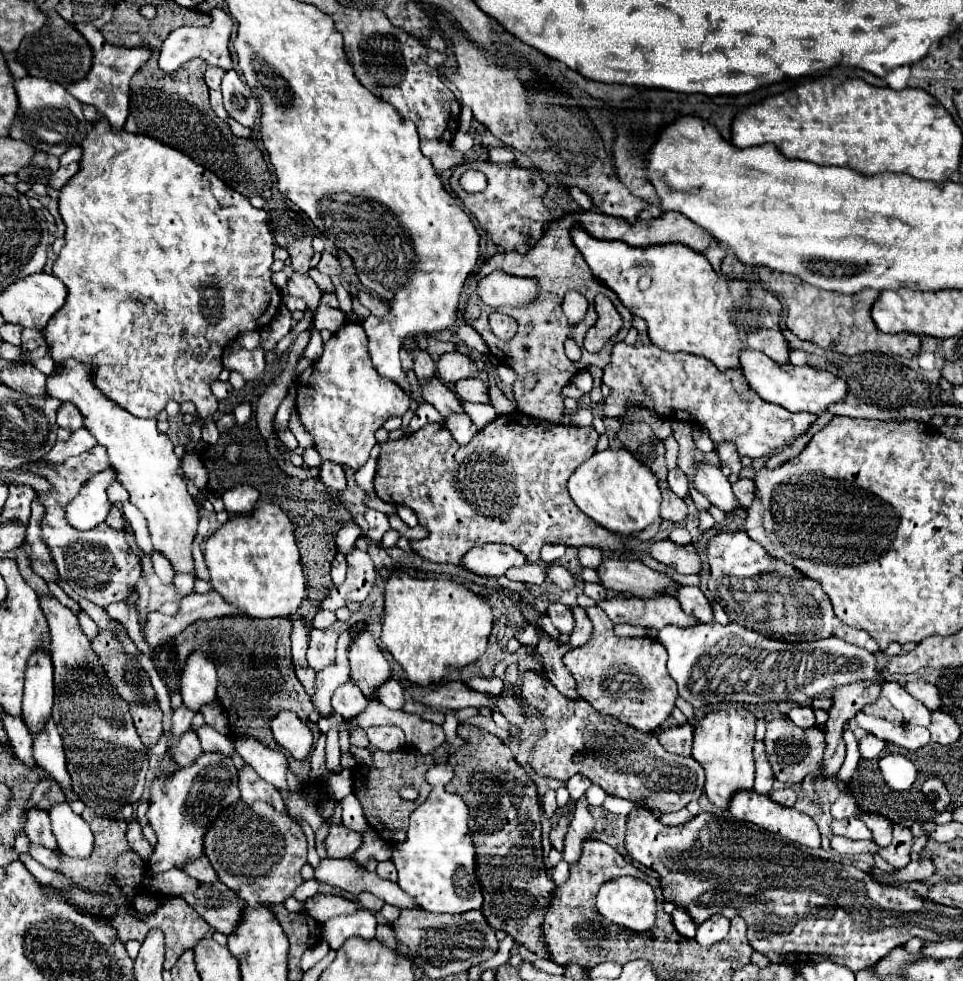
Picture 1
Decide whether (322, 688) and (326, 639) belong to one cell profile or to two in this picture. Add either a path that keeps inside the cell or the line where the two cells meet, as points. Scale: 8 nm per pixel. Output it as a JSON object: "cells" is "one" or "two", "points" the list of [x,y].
{"cells":"two","points":[[316,673],[320,672],[321,670],[323,670],[323,668],[326,668],[331,664],[335,664],[336,647],[338,644],[339,634]]}

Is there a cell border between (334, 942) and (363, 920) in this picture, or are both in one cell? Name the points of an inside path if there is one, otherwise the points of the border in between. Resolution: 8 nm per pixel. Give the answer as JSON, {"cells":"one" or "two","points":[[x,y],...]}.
{"cells":"one","points":[[333,928]]}

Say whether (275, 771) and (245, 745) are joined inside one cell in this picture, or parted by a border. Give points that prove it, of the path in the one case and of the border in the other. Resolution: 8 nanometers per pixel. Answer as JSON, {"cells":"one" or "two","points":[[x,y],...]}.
{"cells":"one","points":[[274,766]]}

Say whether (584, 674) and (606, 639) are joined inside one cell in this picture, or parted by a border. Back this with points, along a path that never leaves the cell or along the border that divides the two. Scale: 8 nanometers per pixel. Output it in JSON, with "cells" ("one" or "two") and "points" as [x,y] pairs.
{"cells":"one","points":[[607,662]]}

